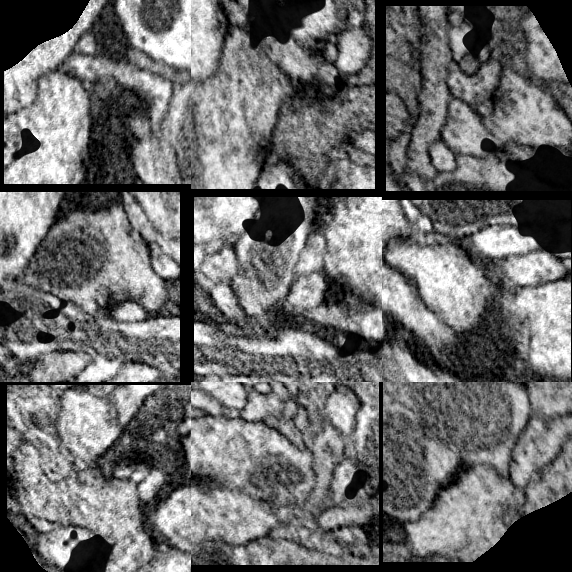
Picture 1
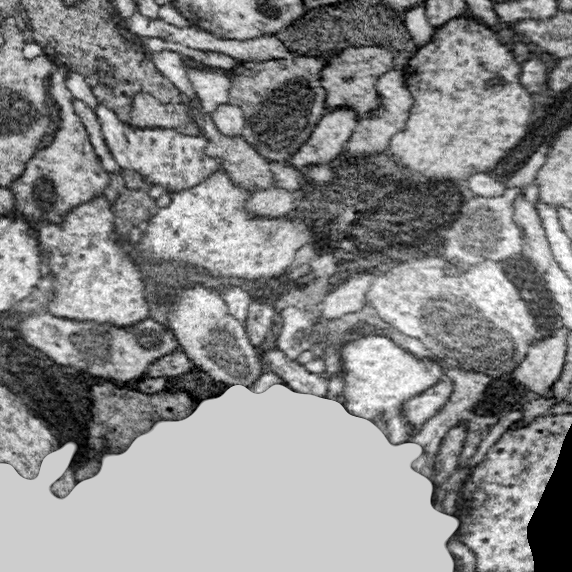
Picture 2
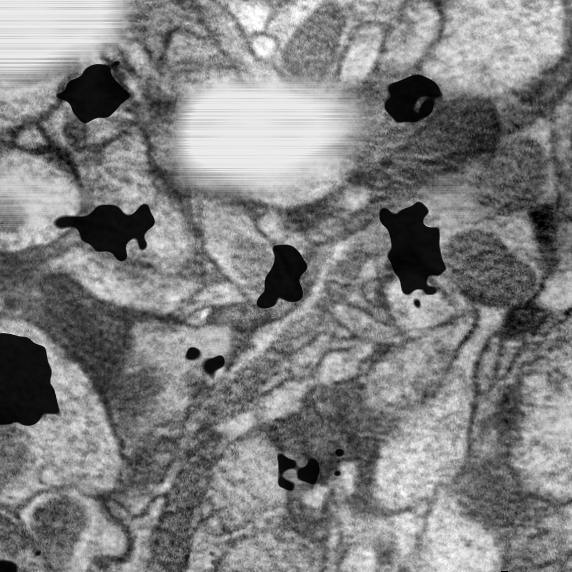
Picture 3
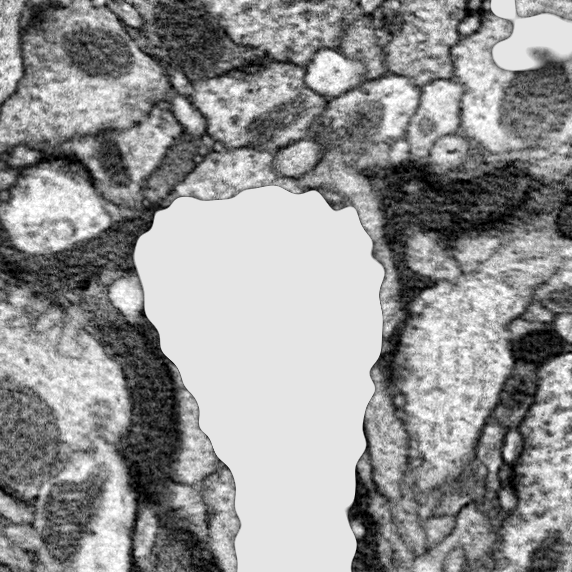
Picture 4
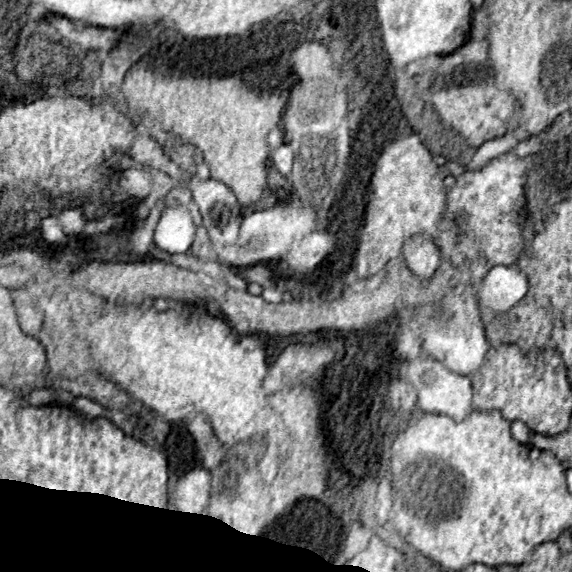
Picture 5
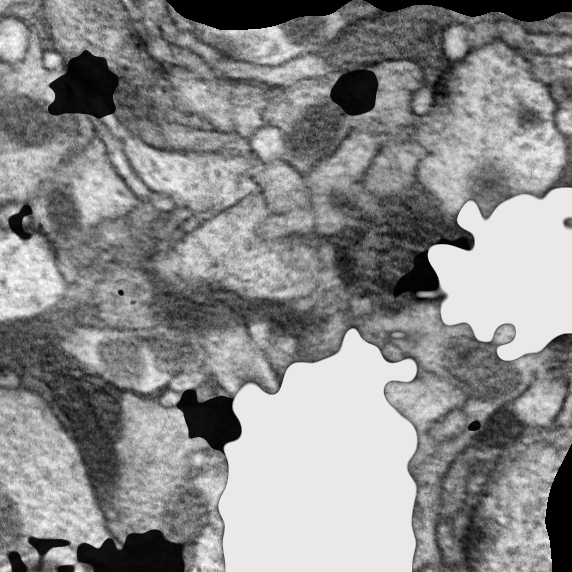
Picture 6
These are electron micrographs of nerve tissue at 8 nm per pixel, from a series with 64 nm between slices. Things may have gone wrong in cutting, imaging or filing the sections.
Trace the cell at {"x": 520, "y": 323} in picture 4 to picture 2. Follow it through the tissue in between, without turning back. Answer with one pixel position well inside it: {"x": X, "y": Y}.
{"x": 421, "y": 408}

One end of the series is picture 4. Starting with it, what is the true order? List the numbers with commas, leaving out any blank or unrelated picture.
4, 5, 6, 2, 3, 1

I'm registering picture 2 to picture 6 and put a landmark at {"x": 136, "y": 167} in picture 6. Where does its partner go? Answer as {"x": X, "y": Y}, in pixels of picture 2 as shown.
{"x": 112, "y": 146}

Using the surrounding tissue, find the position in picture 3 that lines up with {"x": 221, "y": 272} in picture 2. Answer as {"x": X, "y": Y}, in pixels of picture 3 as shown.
{"x": 256, "y": 202}

